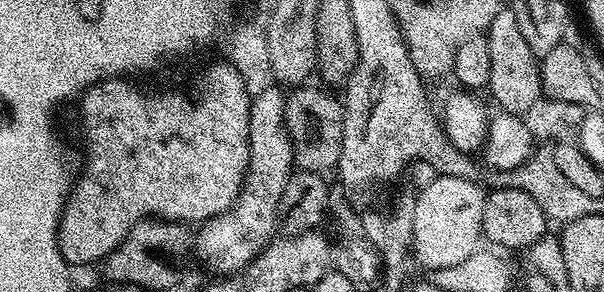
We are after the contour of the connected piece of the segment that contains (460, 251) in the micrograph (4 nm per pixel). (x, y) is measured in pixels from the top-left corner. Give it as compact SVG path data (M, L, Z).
M434 175L433 181L425 189L416 193L414 244L413 254L416 263L422 268L429 268L430 273L439 271L441 268L456 266L464 259L470 258L478 251L482 243L483 210L486 199L486 189L481 189L475 181L465 176L439 176Z

